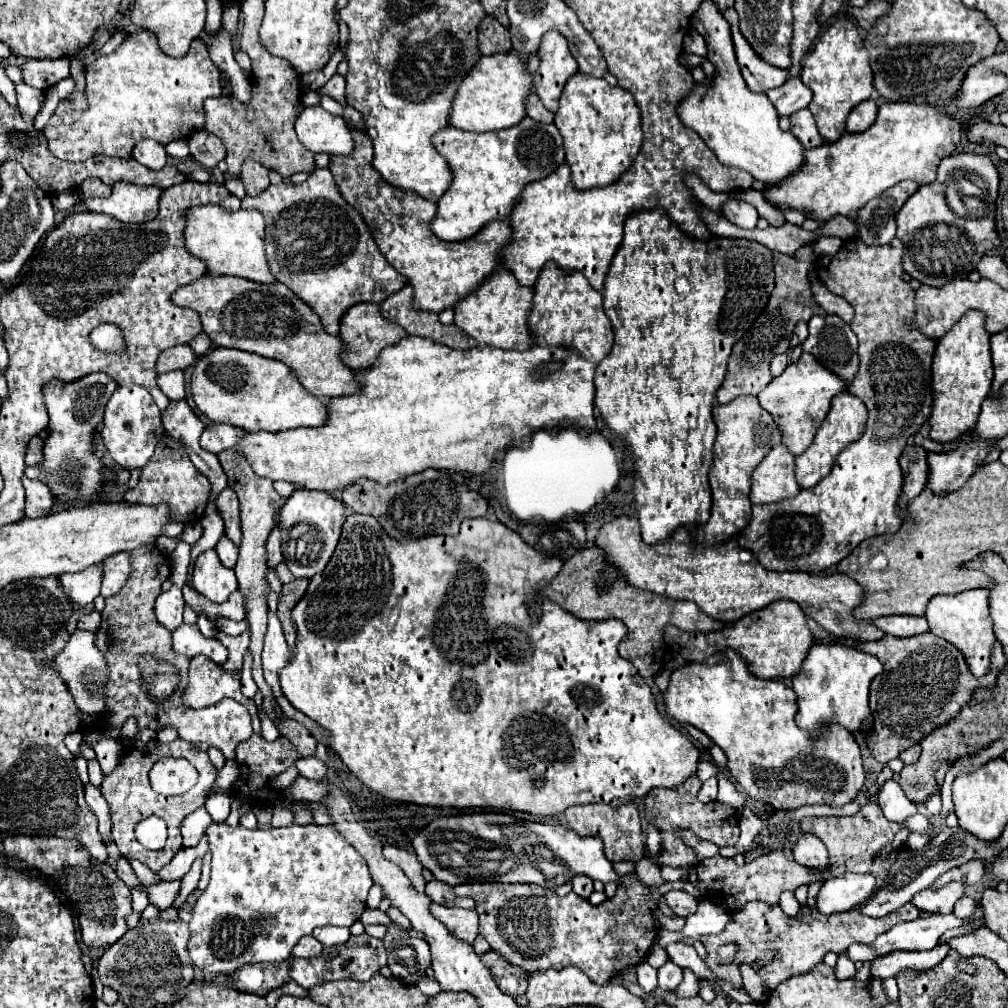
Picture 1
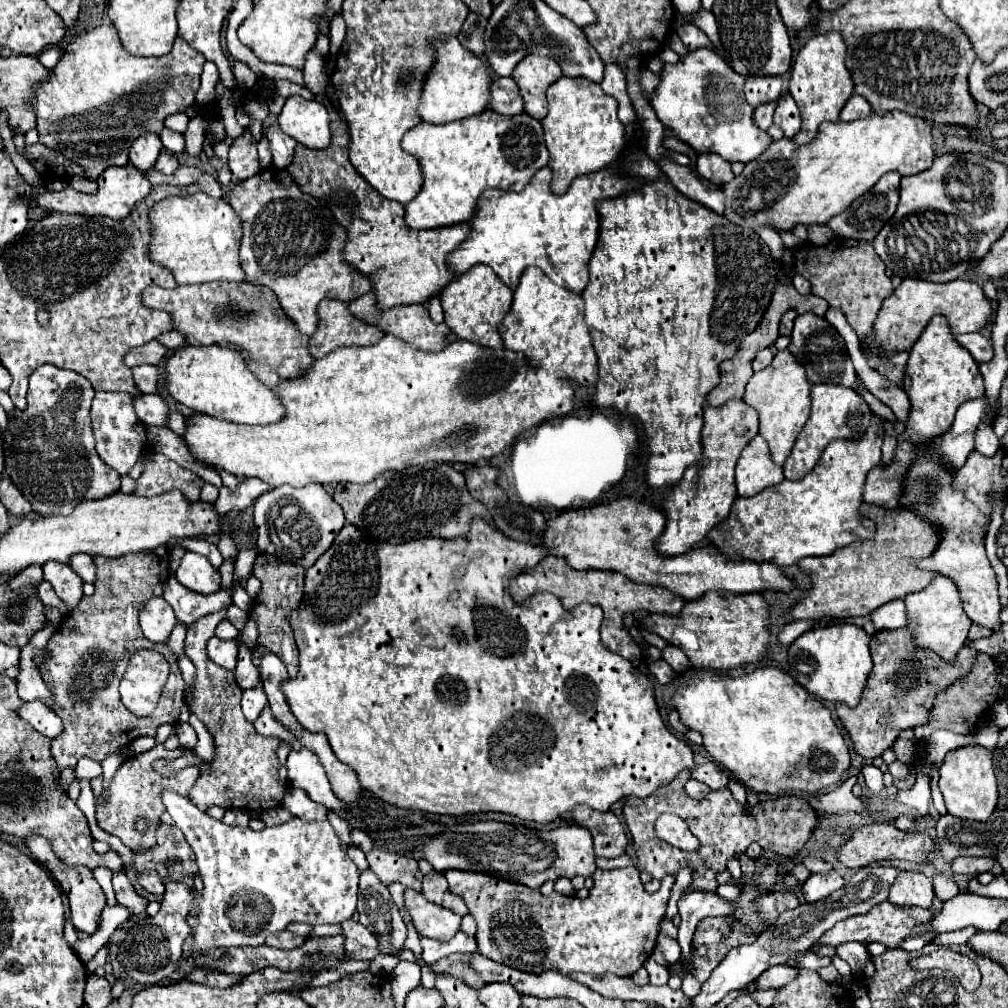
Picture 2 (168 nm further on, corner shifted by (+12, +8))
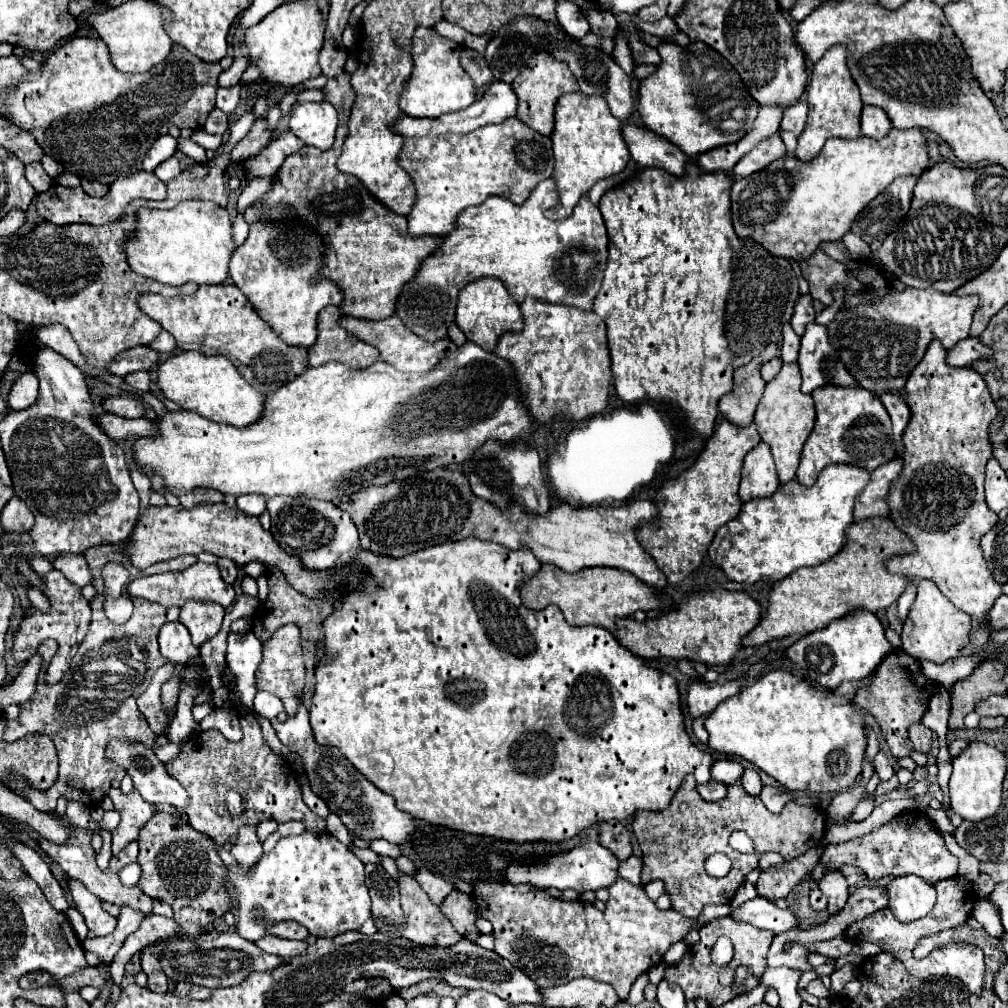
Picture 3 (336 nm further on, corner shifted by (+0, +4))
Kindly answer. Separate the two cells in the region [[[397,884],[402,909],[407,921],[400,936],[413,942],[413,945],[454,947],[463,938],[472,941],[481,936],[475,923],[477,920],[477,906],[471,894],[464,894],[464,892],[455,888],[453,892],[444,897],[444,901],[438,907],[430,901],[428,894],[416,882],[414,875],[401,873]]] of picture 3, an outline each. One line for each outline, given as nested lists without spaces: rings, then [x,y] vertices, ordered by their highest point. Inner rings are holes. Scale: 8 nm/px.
[[[401,873],[401,877],[397,882],[400,891],[400,901],[405,914],[405,928],[400,936],[413,942],[413,945],[428,945],[454,947],[463,937],[457,932],[452,922],[442,912],[438,905],[430,901],[428,894],[424,892],[420,884],[416,882],[414,875]]]
[[[455,888],[453,892],[444,897],[444,901],[439,907],[463,938],[472,941],[481,936],[475,923],[477,906],[471,894],[464,894]]]

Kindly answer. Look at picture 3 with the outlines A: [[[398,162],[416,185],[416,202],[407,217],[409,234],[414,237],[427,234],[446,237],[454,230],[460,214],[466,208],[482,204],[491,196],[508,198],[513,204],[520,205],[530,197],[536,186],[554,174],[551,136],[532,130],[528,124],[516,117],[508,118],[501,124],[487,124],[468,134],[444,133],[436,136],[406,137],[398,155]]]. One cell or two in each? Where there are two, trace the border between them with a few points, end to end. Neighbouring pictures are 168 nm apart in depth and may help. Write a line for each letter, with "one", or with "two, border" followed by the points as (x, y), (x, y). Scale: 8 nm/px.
A: one

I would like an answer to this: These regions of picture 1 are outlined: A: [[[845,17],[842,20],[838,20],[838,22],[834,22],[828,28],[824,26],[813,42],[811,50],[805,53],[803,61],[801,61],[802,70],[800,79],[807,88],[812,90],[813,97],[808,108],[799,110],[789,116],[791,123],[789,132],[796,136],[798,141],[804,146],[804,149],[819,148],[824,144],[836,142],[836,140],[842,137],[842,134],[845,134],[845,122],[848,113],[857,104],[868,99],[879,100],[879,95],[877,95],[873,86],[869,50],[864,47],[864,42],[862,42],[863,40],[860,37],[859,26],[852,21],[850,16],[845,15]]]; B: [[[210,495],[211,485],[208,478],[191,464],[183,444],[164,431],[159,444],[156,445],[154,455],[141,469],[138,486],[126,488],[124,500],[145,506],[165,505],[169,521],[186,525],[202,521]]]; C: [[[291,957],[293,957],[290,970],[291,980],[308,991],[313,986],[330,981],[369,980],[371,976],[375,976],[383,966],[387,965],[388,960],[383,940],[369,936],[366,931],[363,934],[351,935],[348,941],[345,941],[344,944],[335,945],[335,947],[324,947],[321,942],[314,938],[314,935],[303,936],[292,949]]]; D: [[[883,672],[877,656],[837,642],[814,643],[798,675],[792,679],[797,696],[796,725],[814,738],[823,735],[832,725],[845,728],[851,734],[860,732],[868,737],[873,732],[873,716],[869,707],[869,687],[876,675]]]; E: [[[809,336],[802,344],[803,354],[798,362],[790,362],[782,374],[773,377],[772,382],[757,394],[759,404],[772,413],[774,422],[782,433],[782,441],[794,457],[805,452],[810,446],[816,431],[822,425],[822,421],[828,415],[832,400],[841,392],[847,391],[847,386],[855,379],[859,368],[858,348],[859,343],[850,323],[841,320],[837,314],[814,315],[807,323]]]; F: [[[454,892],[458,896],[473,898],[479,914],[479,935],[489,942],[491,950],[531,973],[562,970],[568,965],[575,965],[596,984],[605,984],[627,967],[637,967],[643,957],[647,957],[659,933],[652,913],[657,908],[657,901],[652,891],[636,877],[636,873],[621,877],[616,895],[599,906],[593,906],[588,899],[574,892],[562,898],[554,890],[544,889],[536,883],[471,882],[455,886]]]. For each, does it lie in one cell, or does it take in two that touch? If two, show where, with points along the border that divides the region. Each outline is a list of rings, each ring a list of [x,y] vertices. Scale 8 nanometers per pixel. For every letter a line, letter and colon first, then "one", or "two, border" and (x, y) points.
A: two, border (808, 108), (819, 134), (827, 142)
B: one
C: two, border (325, 947), (315, 957), (293, 957)
D: one
E: two, border (803, 352), (810, 353), (821, 364), (836, 373), (846, 386)
F: one

